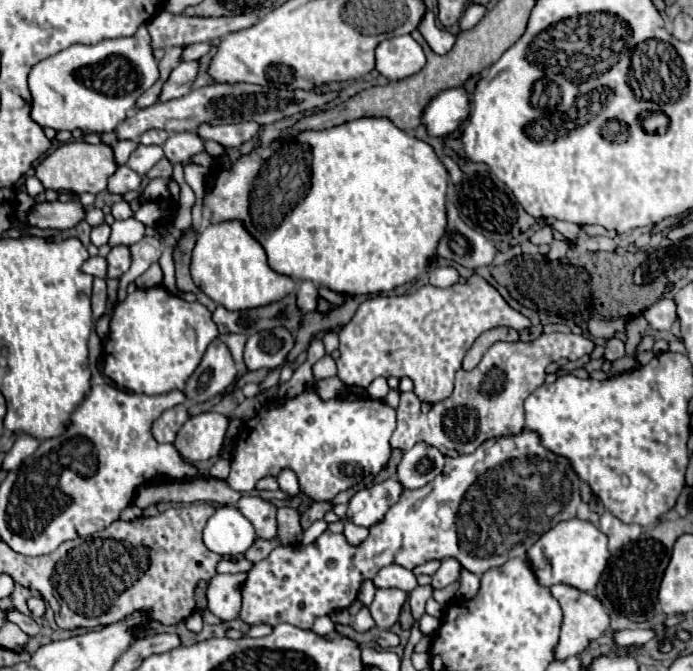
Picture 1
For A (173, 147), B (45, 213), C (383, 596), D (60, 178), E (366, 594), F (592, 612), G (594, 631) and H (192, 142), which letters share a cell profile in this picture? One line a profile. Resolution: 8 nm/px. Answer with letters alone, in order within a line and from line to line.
A H
B
C
D
E
F G

